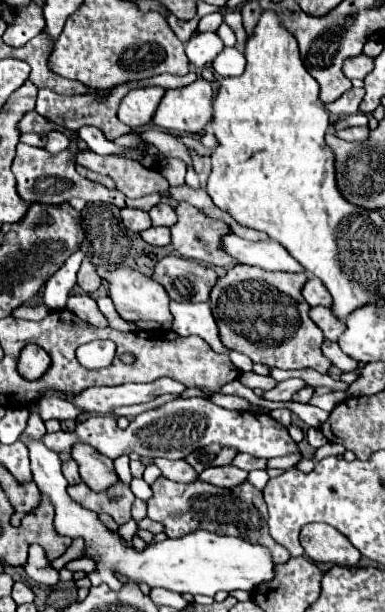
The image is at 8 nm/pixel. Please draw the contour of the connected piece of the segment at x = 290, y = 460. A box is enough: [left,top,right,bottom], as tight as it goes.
[267,455,301,469]

